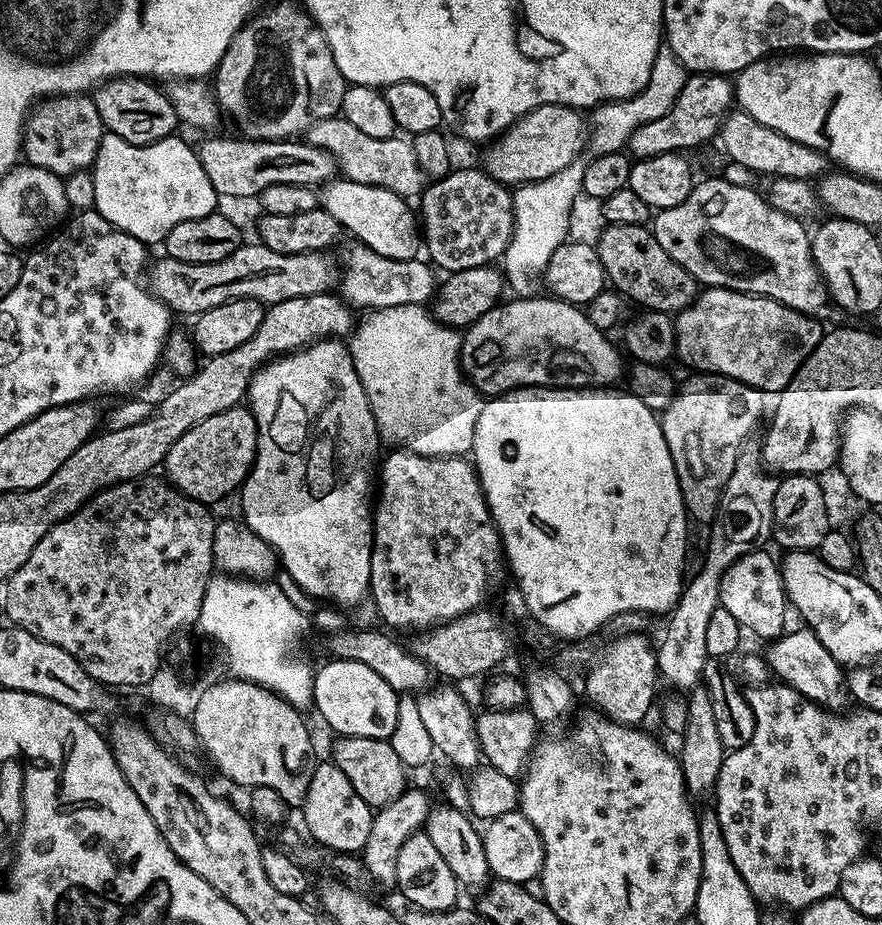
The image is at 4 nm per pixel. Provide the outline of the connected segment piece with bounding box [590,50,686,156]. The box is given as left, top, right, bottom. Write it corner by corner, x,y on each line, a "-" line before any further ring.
661,50
657,53
648,85
637,96
631,96
625,100
605,100
603,104
597,104
591,109
591,155
601,156
621,151
627,145
630,134
638,130
638,126
646,126
646,122
654,122
654,118
662,118
662,114
666,114
670,106
674,106
678,94
682,94
685,79
686,70
673,52

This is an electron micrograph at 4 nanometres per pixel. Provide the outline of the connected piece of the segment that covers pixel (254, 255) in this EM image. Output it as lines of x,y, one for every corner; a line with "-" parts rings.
244,242
221,261
195,264
175,260
164,254
154,264
146,272
146,284
152,295
158,297
173,313
185,312
189,318
214,306
222,306
222,302
247,296
265,306
271,306
286,298
332,292
341,279
342,271
338,260
327,251
278,254
259,242

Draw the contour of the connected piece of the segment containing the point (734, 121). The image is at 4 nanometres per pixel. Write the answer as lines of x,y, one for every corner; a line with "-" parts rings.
743,110
728,113
718,133
718,140
724,143
729,161
746,166
746,170
764,178
781,176
812,182
830,168
830,161
824,153
810,146
802,146
802,142
794,142
794,138
786,138
786,134
778,134
778,130
770,130
770,126
762,126
762,122
758,122
749,112

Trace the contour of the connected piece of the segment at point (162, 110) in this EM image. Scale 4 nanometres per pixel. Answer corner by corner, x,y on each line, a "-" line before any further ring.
113,76
96,85
91,93
94,106
102,118
105,129
131,144
153,144
177,131
176,111
167,91
155,88
153,81
139,76

